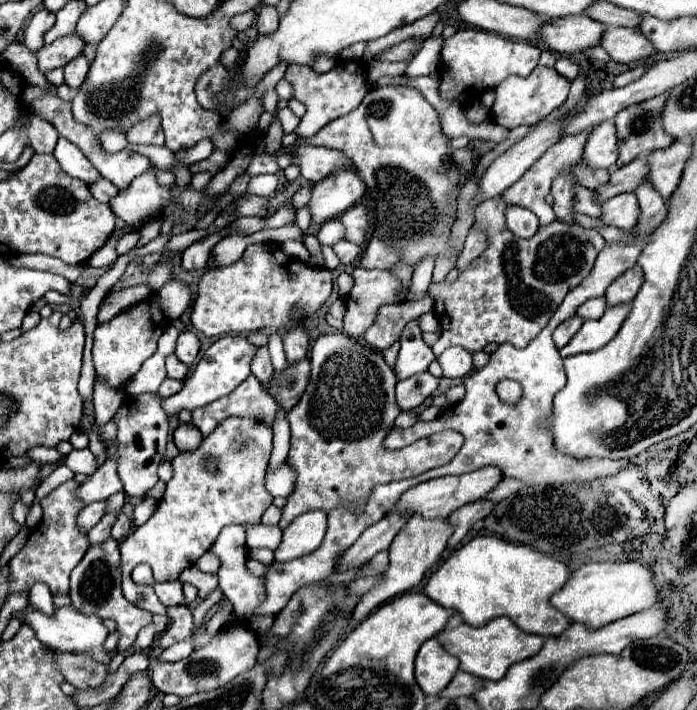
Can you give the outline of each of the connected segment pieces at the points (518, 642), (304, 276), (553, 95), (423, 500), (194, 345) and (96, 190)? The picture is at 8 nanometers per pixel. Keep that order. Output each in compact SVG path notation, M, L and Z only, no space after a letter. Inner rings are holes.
M505 616L495 618L495 620L491 620L491 622L487 622L485 626L479 626L479 628L473 628L469 624L461 624L453 630L445 628L435 638L439 640L441 646L445 646L445 650L449 650L449 654L459 658L459 670L469 672L469 674L473 674L477 678L483 678L483 680L503 678L511 664L521 662L521 660L531 658L533 654L537 654L543 646L543 640L545 640L543 636L527 634L527 632L519 630Z
M251 244L239 262L203 274L189 318L193 328L205 336L243 334L257 330L277 332L301 322L291 316L295 308L303 310L303 320L313 316L329 298L331 288L331 270L303 264L299 258L287 256L275 244Z
M537 66L527 78L511 76L495 88L497 98L495 98L495 104L491 108L493 118L497 124L505 126L507 130L517 128L517 126L533 126L567 100L569 88L571 88L571 82L567 78L563 78L561 74L557 74L555 68Z
M483 466L475 472L463 474L463 476L443 476L443 478L433 478L427 480L411 490L407 490L401 500L395 504L393 510L409 510L409 512L419 512L425 518L447 518L451 512L455 512L459 506L475 502L485 498L503 478L503 472L497 466Z
M183 330L179 332L179 338L177 338L177 348L175 348L175 356L185 362L185 364L193 364L195 358L197 358L197 352L199 352L199 338L195 336L195 332L191 330Z
M105 178L97 180L97 182L91 184L89 188L91 188L91 194L93 194L97 200L101 200L101 202L109 202L111 198L115 198L115 194L119 194L119 190L117 190L109 180L105 180Z

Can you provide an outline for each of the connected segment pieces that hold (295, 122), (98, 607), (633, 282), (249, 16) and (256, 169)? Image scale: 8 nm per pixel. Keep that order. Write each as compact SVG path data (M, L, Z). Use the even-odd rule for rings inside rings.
M283 108L283 110L279 110L277 114L279 114L279 120L281 120L281 124L283 124L283 132L285 132L285 134L295 132L295 128L299 126L299 118L297 118L289 108Z
M109 538L99 546L91 546L83 556L83 560L75 566L71 572L71 590L69 598L77 610L83 610L83 614L97 614L99 618L113 618L117 622L117 630L121 632L119 650L127 650L135 638L137 632L147 626L153 618L151 612L145 612L131 604L123 594L121 594L121 566L119 566L119 544L117 540Z
M633 266L631 270L627 270L619 278L615 278L615 282L611 282L611 286L605 292L607 304L615 306L615 304L631 302L637 296L641 284L643 284L643 270L639 266Z
M250 10L249 12L234 16L231 19L231 26L239 31L244 31L253 25L255 18L256 12L254 10Z
M255 154L249 164L246 172L254 177L260 174L276 173L279 170L275 159L271 154Z

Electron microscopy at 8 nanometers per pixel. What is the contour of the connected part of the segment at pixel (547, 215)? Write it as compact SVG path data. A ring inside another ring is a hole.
M585 130L583 134L569 134L569 136L563 136L557 144L553 144L525 174L523 178L519 178L515 182L515 186L509 186L505 192L503 192L503 200L509 202L509 204L517 204L517 206L523 206L523 208L529 208L531 212L537 214L539 218L539 226L547 226L555 220L555 212L551 206L545 204L545 196L549 194L549 188L551 188L551 182L553 178L559 174L559 172L567 172L573 164L579 162L579 158L583 156L583 146L587 142L587 134L591 134L591 130Z

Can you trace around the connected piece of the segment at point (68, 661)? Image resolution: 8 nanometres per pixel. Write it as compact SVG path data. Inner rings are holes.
M57 654L57 668L63 672L67 682L81 690L101 688L107 676L107 670L103 670L105 666L91 662L89 658L85 658L85 654Z

